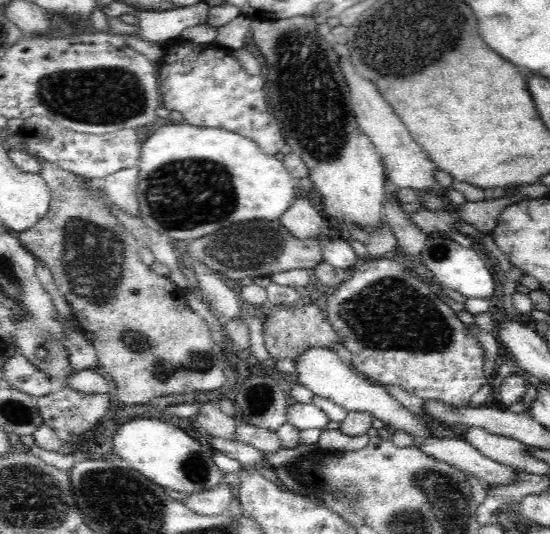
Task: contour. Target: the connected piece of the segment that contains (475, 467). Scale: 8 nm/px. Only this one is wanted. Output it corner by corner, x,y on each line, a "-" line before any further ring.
462,437
428,438
416,445
428,457
447,463
467,477
474,476
487,485
511,484
511,467
482,455

